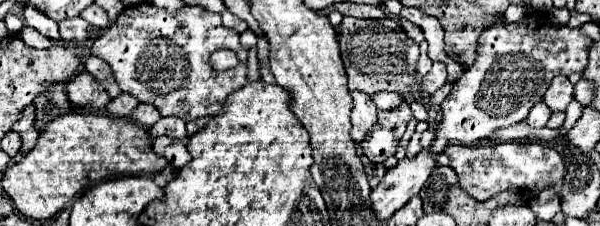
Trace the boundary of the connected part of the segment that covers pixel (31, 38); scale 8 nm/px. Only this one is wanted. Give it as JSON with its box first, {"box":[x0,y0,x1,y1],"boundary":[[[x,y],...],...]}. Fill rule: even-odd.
{"box":[18,27,54,49],"boundary":[[[24,27],[18,37],[22,37],[22,41],[28,45],[28,47],[34,47],[34,49],[50,49],[54,43],[48,39],[48,37],[42,37],[40,33],[36,33],[34,29],[30,27]]]}

